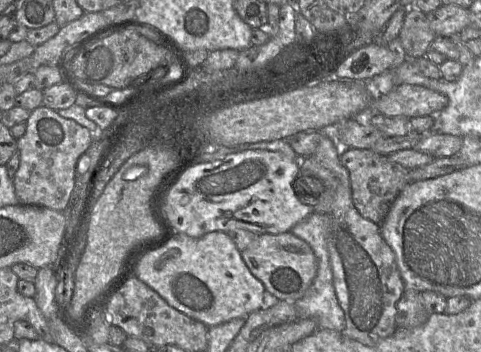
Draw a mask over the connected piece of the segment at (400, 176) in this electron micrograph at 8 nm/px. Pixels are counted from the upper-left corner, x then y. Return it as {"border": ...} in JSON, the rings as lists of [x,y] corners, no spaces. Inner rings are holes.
{"border":[[[342,148],[339,158],[349,171],[354,206],[364,218],[381,224],[399,193],[409,183],[410,170],[372,149]]]}

